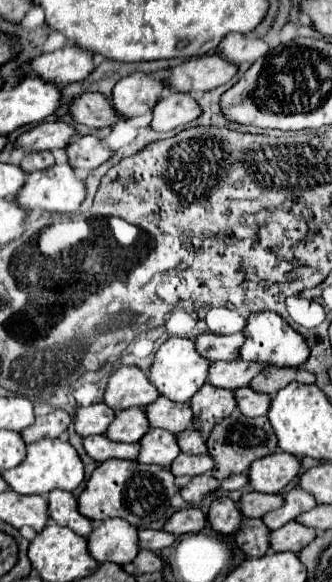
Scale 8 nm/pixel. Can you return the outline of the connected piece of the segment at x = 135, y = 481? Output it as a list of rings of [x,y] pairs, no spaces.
[[[109,459],[91,473],[85,489],[77,499],[77,511],[81,511],[81,515],[91,521],[119,517],[137,529],[145,529],[149,523],[165,515],[169,499],[175,493],[175,477],[169,473],[169,469],[159,465],[141,465],[137,461]]]

